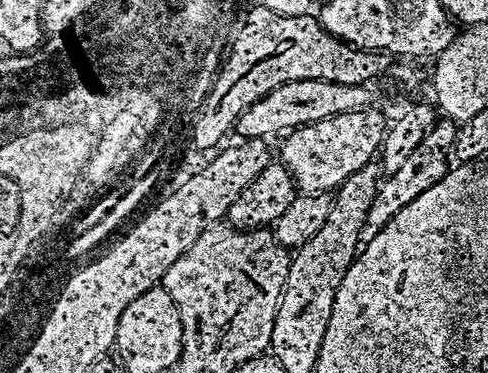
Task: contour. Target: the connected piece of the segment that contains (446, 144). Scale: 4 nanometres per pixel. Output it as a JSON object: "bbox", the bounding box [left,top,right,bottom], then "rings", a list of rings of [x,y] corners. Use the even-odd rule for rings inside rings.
{"bbox":[366,118,458,231],"rings":[[[449,118],[437,119],[433,128],[424,135],[415,150],[404,158],[403,163],[396,170],[386,176],[387,179],[385,177],[379,183],[376,196],[373,197],[372,204],[369,205],[366,213],[367,227],[371,231],[379,230],[388,220],[392,220],[401,208],[420,196],[420,192],[427,191],[445,176],[450,169],[450,163],[448,163],[450,150],[458,142],[458,129],[457,123]]]}

